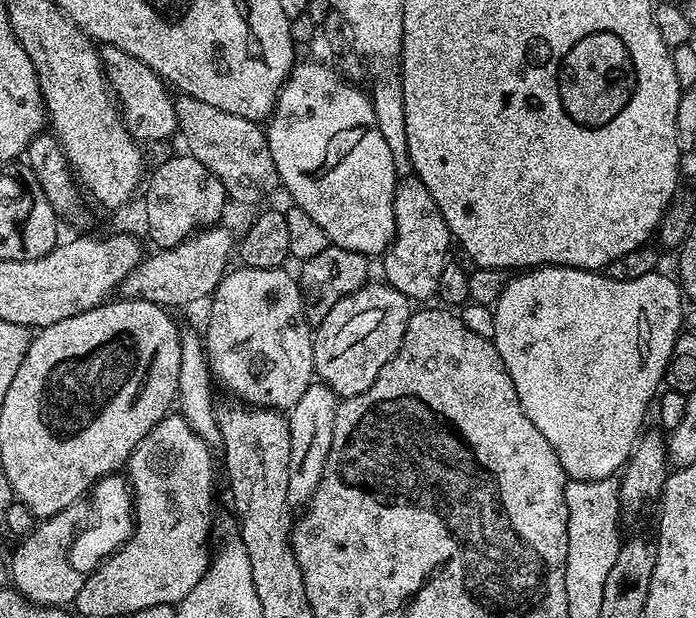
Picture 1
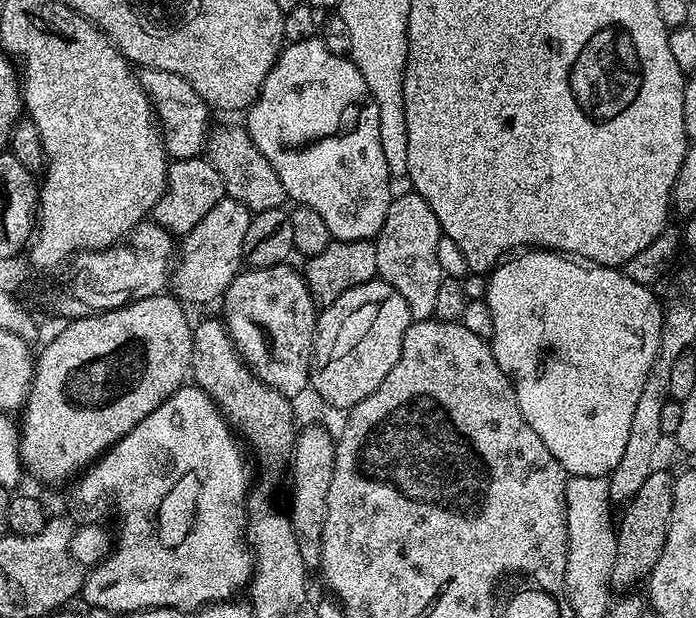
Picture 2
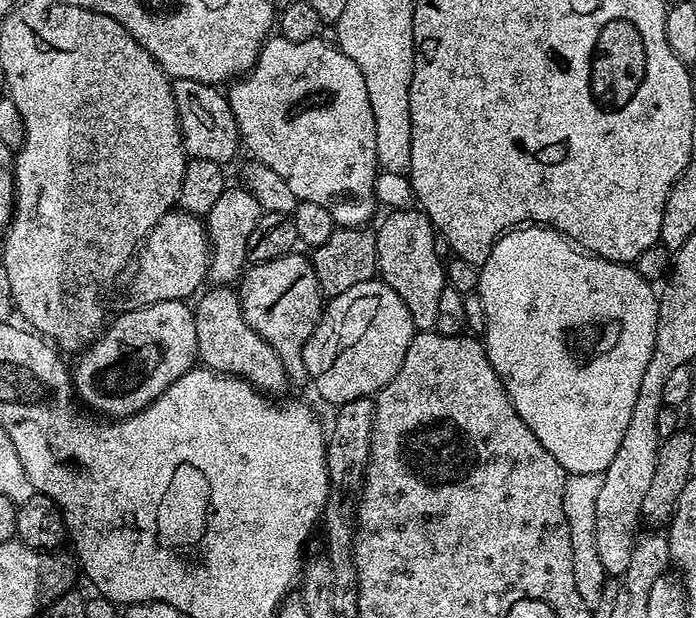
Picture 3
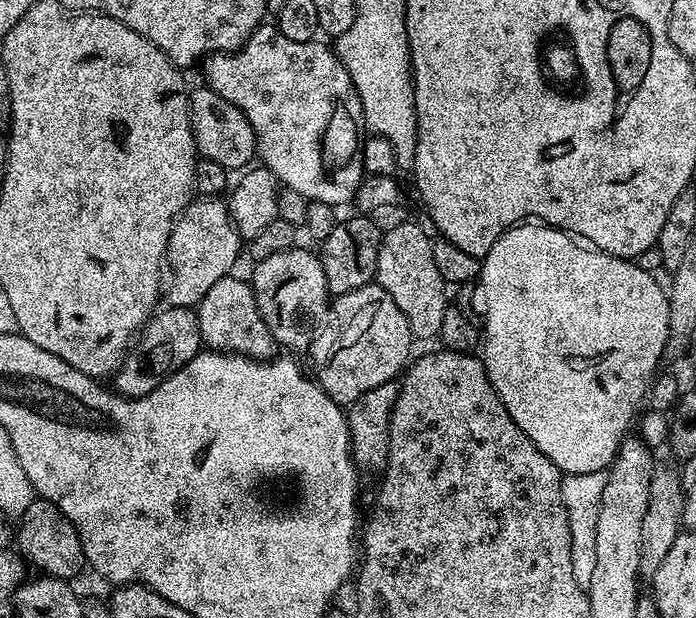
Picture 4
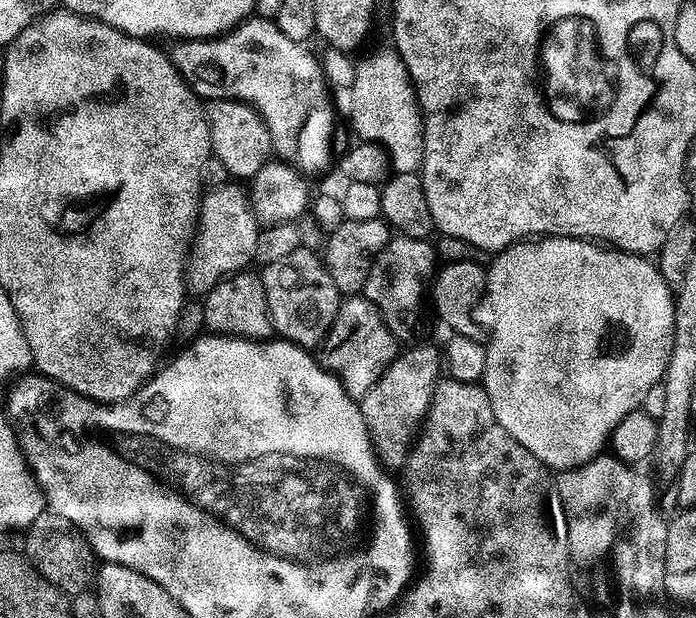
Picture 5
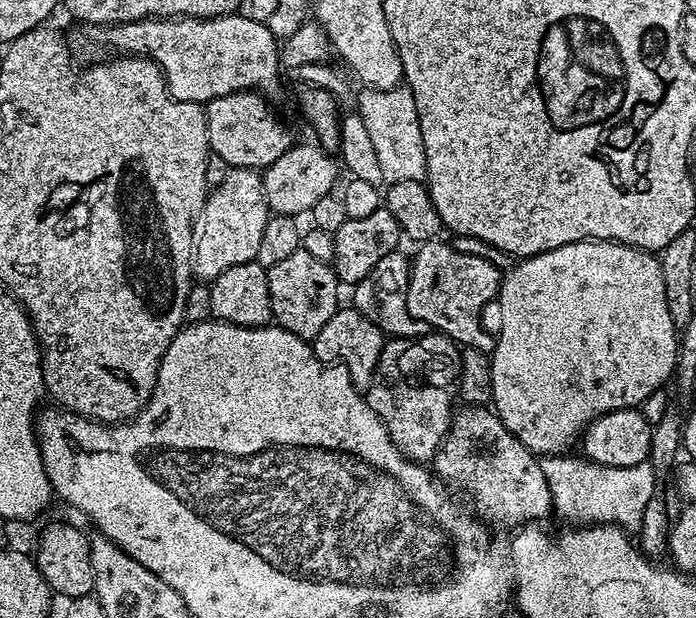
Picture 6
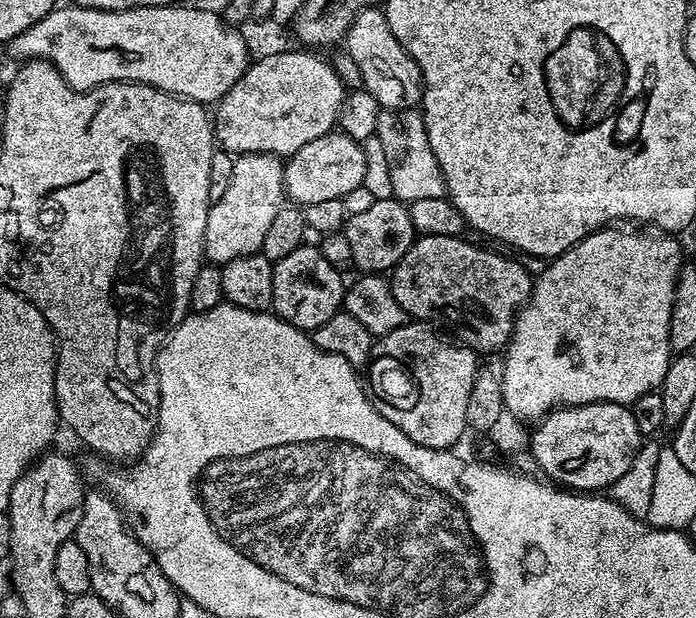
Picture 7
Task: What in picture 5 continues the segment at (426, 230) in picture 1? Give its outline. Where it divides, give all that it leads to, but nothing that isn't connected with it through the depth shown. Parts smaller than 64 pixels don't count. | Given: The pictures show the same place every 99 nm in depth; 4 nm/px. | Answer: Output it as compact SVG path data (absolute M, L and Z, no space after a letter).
M401 234L393 235L387 246L376 255L376 260L372 263L372 269L364 283L362 295L378 311L383 312L386 326L396 335L397 341L412 342L417 339L415 328L420 320L420 312L416 307L423 300L425 303L426 289L433 279L437 264L436 249L427 239Z

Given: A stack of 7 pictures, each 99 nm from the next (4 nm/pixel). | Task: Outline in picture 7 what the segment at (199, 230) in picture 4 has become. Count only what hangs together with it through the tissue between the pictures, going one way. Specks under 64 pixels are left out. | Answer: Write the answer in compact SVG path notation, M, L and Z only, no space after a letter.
M246 154L236 156L226 194L218 202L210 205L206 234L204 235L204 254L211 263L223 266L234 258L251 256L260 252L262 238L270 226L274 214L285 203L284 191L285 161L278 156L266 154Z

